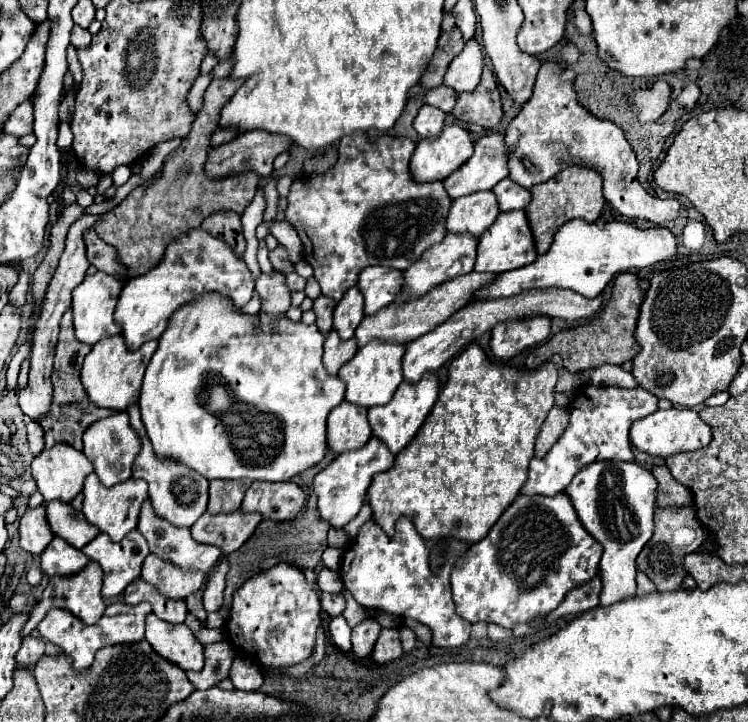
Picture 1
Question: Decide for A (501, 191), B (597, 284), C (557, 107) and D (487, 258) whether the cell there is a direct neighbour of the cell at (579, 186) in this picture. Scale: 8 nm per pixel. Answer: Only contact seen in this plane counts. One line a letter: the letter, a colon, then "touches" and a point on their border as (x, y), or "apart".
A: touches (531, 197)
B: touches (564, 224)
C: touches (578, 165)
D: touches (531, 232)

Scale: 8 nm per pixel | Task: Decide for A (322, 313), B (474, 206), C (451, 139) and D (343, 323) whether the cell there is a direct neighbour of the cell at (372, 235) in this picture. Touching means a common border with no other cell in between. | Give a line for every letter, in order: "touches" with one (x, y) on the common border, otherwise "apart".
A: touches (329, 296)
B: touches (447, 215)
C: touches (411, 173)
D: touches (345, 292)

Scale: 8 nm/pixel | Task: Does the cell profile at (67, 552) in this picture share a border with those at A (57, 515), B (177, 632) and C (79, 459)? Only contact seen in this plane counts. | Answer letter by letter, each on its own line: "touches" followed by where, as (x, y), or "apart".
A: touches (68, 542)
B: apart
C: apart

